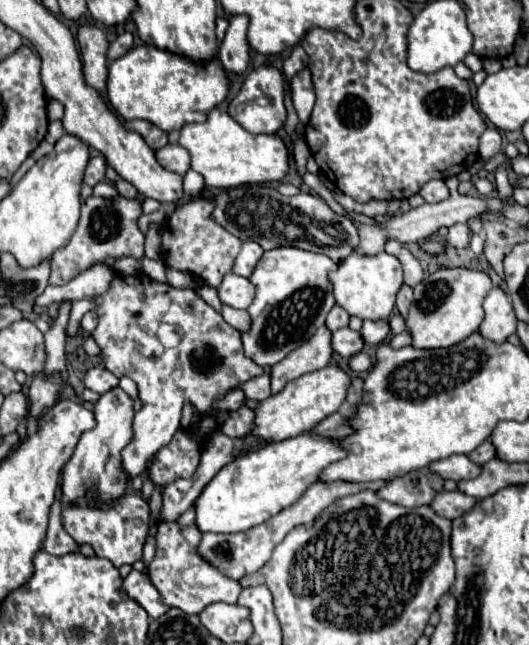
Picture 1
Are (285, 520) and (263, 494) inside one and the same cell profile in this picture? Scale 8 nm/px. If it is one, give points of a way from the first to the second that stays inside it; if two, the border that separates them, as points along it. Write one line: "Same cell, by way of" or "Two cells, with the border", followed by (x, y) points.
Two cells, with the border (242, 531), (247, 531), (256, 525), (260, 525), (260, 523), (270, 519), (271, 516), (277, 515), (283, 508), (290, 507), (309, 487)

